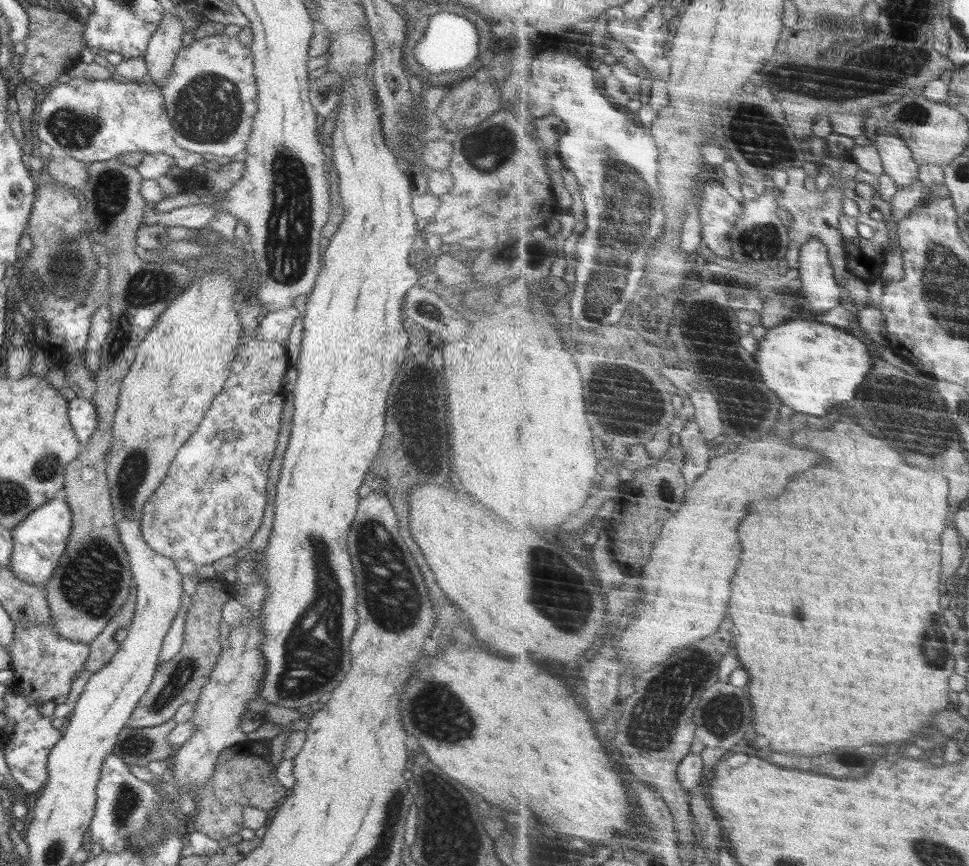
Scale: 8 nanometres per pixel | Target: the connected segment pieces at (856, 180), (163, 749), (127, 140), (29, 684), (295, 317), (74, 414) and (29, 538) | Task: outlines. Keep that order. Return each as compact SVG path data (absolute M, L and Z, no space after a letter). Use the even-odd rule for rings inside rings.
M860 167L860 173L858 173L856 177L852 177L852 179L844 185L844 194L846 194L846 198L855 200L861 208L858 217L849 216L848 214L842 215L842 232L844 232L844 238L846 238L845 244L849 259L848 266L850 266L850 270L852 270L851 274L860 278L868 286L879 280L882 270L884 270L884 266L886 266L886 262L888 262L890 244L892 244L892 230L890 230L890 223L894 223L894 206L892 206L892 201L884 199L884 195L879 192L880 180L881 177L878 177L876 174L872 174L872 172L868 172L868 170L864 170L864 168ZM860 182L869 184L874 188L876 192L874 198L871 200L865 200L856 194L856 188L858 188ZM874 208L883 212L884 218L881 220L871 218L870 212L872 212ZM860 223L867 224L874 229L874 237L871 239L862 238L858 233L858 224Z
M170 719L158 726L122 728L112 752L130 766L146 767L148 762L166 760L177 750L167 738L176 725Z
M71 77L68 83L55 83L36 111L38 125L34 127L38 138L51 146L53 156L71 156L84 163L104 162L132 152L146 154L163 153L175 158L178 168L188 169L204 164L202 155L185 152L173 138L173 129L168 118L161 87L156 83L135 83L113 77L106 80Z
M15 625L16 637L10 641L10 669L14 670L14 690L20 692L26 700L42 704L45 700L59 700L68 696L74 673L83 669L89 657L89 646L75 641L66 641L50 625Z
M288 305L286 309L269 312L263 315L258 326L258 339L270 342L279 342L286 336L286 330L292 330L299 326L300 312L294 305Z
M74 397L68 402L68 418L70 419L70 424L76 433L78 440L84 444L90 437L96 428L98 428L98 423L96 423L96 407L92 405L90 399Z
M59 495L33 510L11 530L13 550L8 567L18 579L41 589L45 588L46 580L50 579L60 557L66 551L72 529L72 513L63 495Z

